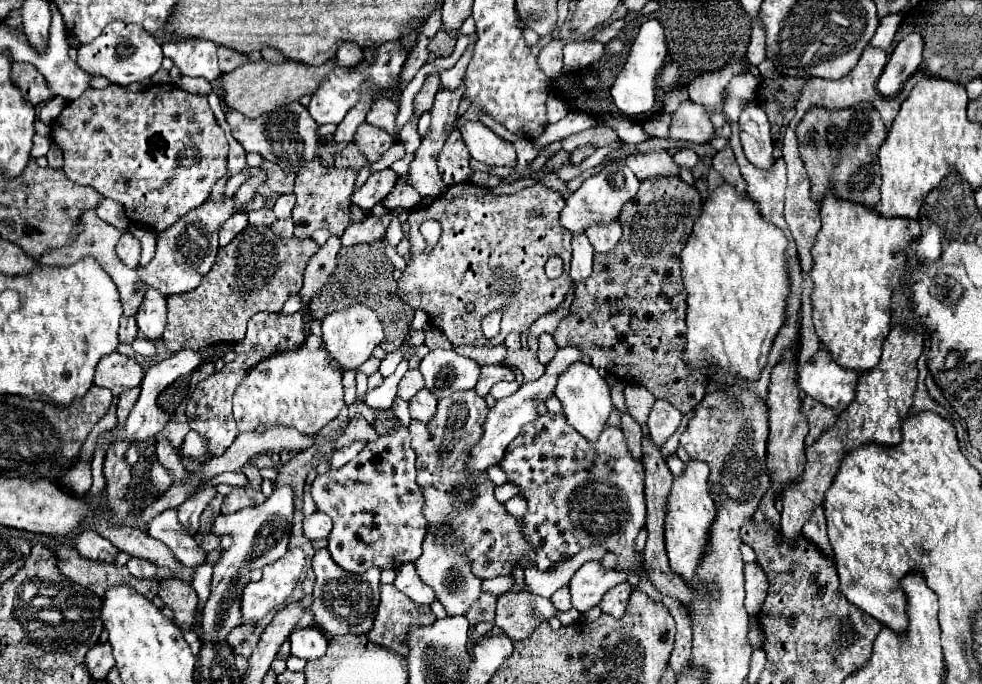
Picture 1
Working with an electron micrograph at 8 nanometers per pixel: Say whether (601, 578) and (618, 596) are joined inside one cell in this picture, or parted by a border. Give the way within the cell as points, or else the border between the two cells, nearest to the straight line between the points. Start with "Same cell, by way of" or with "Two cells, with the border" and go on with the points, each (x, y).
Two cells, with the border (599, 606), (604, 594), (608, 590), (626, 581)

